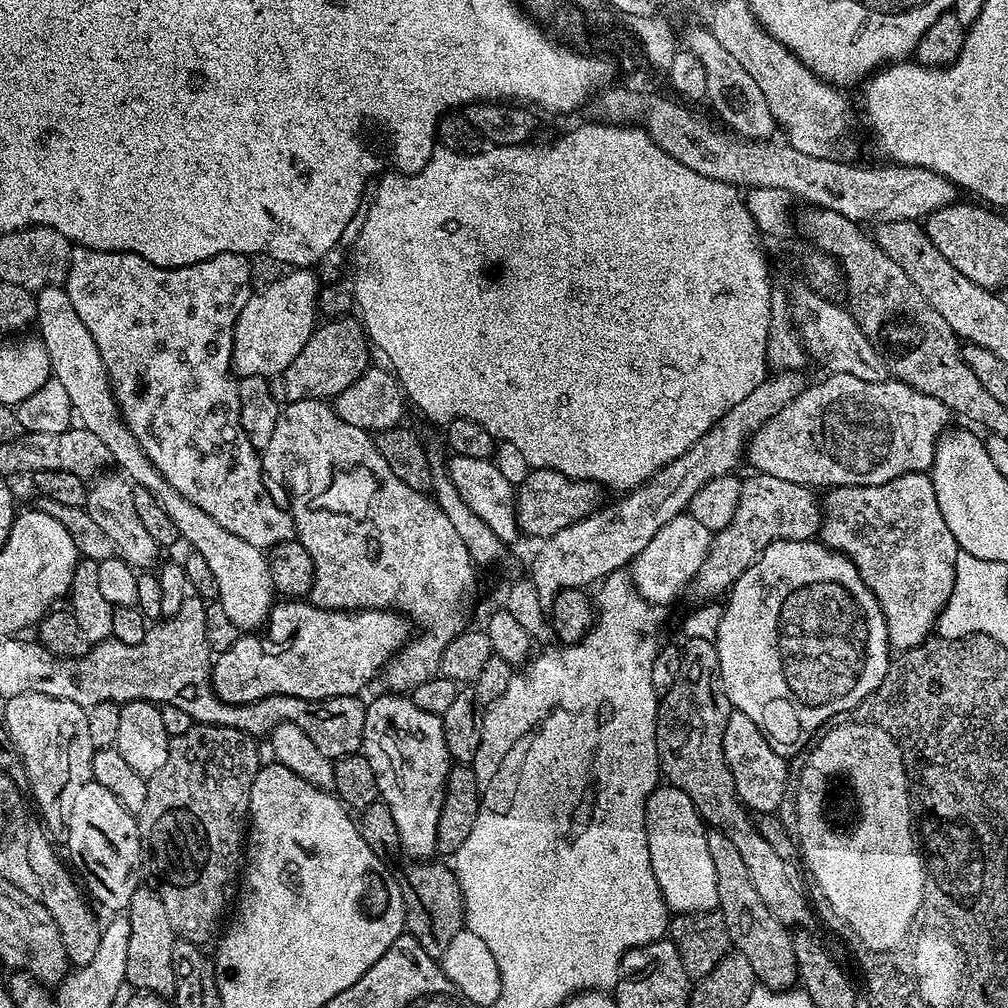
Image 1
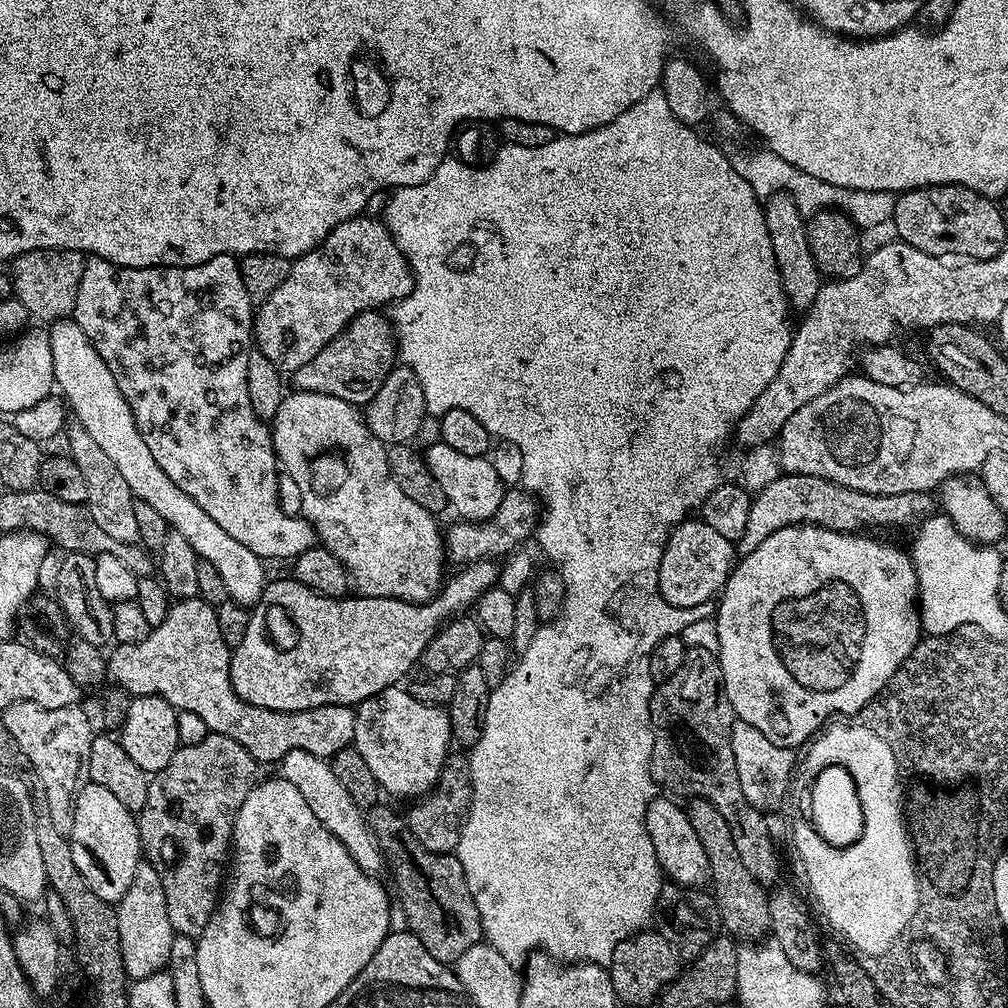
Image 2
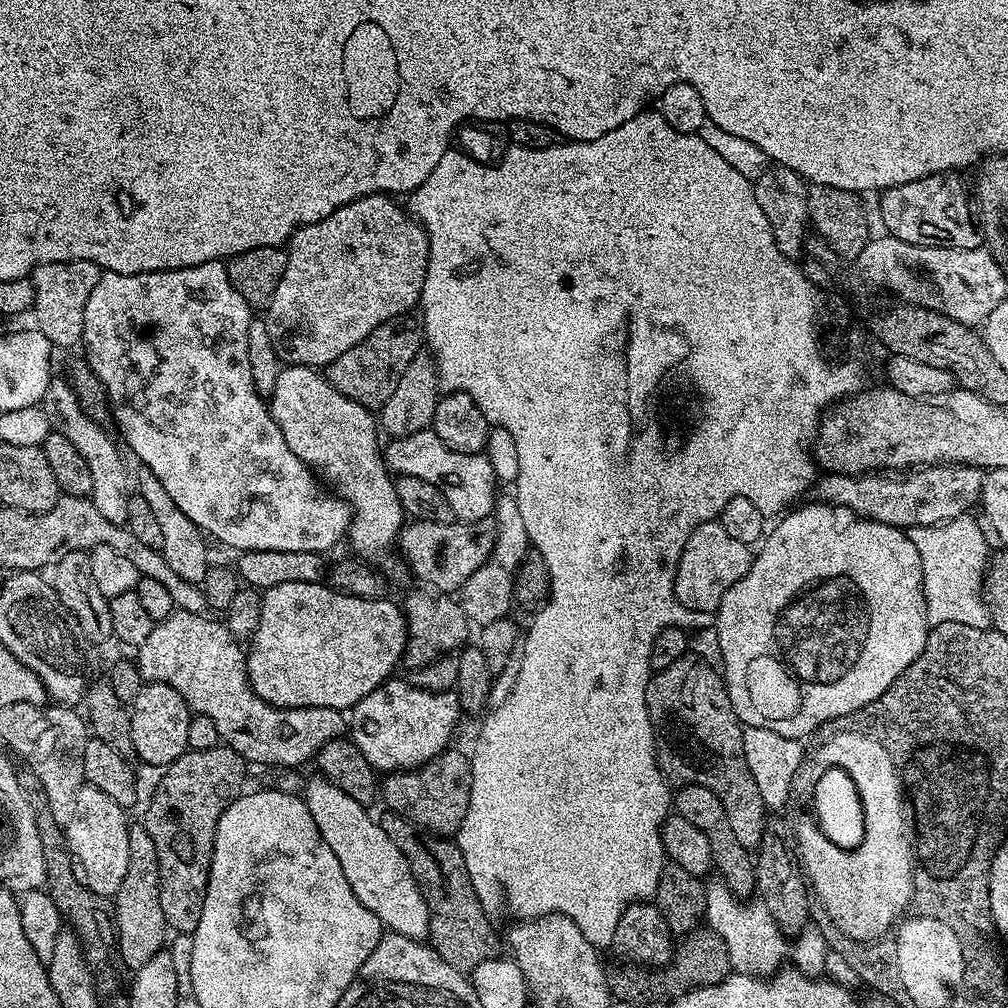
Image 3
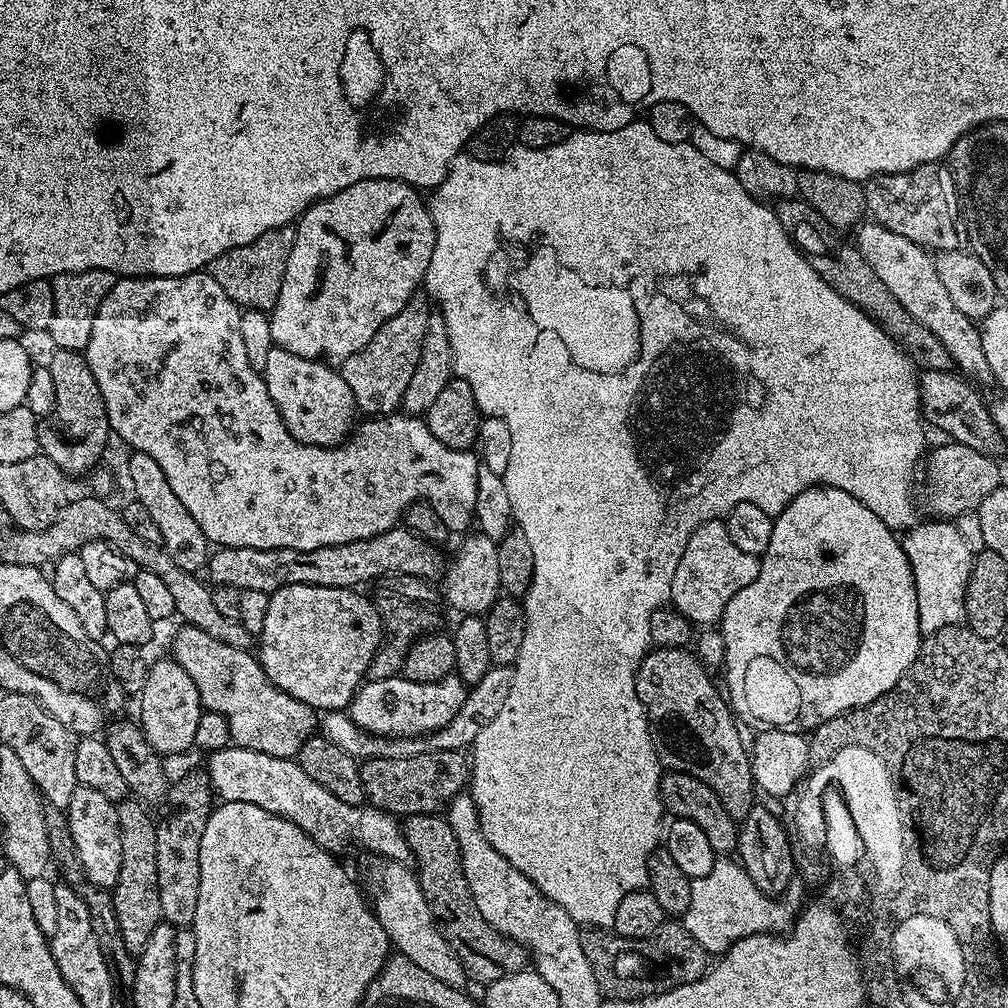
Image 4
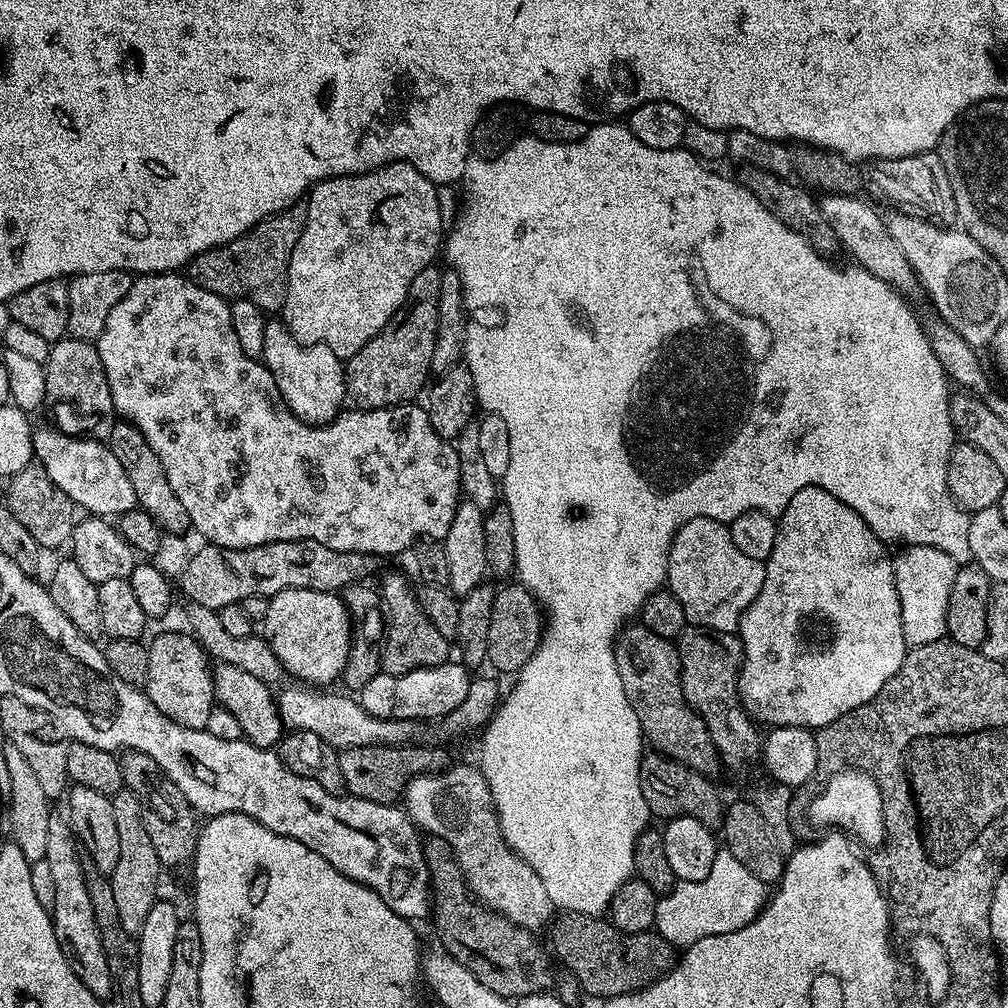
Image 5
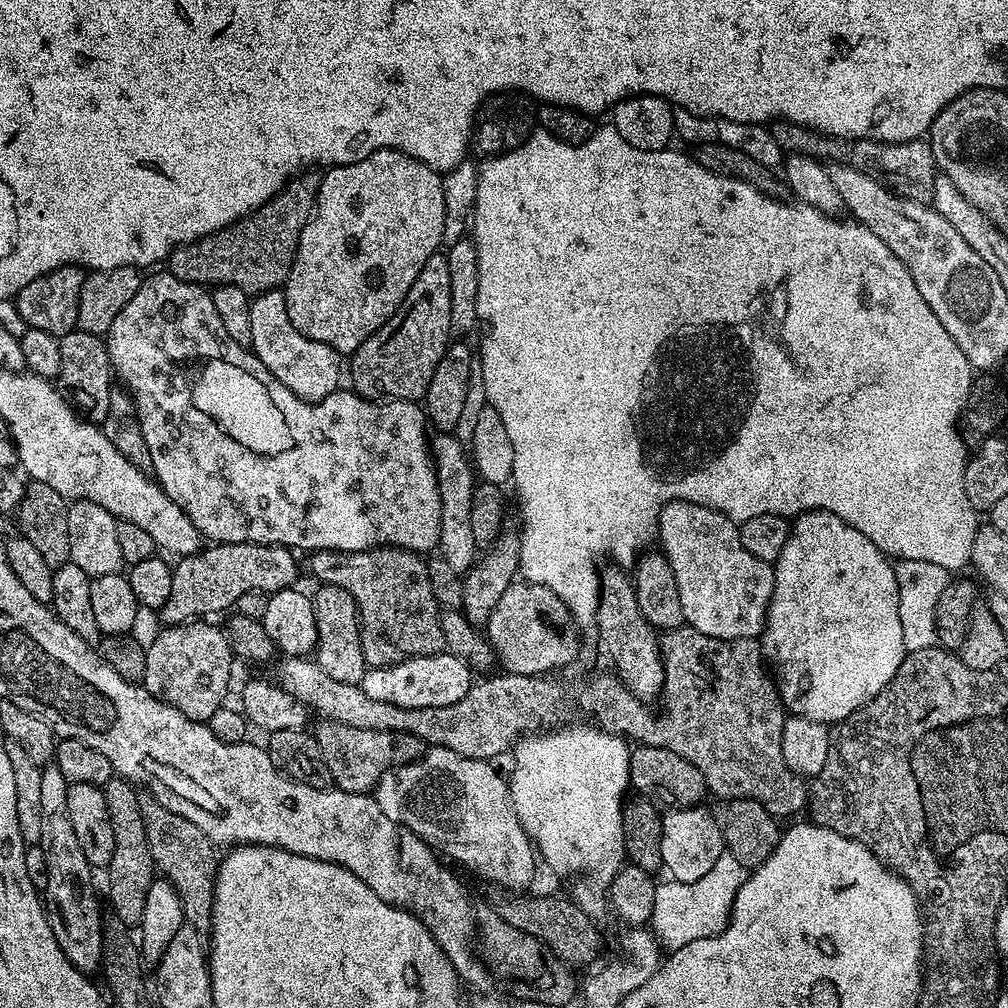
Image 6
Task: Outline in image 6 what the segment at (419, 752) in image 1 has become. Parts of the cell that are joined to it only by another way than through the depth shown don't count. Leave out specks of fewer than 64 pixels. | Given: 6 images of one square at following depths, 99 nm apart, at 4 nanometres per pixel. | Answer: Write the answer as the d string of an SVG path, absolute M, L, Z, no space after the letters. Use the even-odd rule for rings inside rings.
M445 650L432 656L415 656L389 668L368 668L359 686L366 698L374 698L378 702L394 702L394 706L403 708L437 708L450 706L450 702L458 702L458 698L466 698L473 683L472 669Z

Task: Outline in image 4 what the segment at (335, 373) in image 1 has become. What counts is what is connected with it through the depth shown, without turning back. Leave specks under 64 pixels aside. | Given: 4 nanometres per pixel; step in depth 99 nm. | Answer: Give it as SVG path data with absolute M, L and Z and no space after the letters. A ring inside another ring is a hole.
M427 295L412 296L410 302L406 302L406 306L398 310L398 314L394 314L394 318L390 318L390 322L386 322L382 330L378 330L378 334L374 334L374 338L370 338L370 342L362 346L362 350L358 350L358 354L350 354L350 358L346 358L343 364L339 365L338 371L342 378L346 378L346 386L350 386L350 394L354 394L354 402L361 413L368 412L364 414L372 418L387 416L403 405L404 391L406 386L410 386L410 378L420 361L422 338L426 338L426 326L430 322L432 311L434 308Z

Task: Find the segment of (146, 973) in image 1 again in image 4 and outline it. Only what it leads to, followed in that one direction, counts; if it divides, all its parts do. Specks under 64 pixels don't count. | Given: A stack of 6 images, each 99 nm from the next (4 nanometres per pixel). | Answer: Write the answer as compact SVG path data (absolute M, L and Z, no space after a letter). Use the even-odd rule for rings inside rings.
M129 798L119 801L116 813L118 822L122 830L122 870L118 874L116 887L111 889L112 905L116 908L118 918L118 930L122 930L122 942L126 946L129 954L138 954L146 946L150 939L150 934L154 934L154 926L162 922L162 902L158 902L158 846L156 845L156 825L157 821L152 820L148 812L139 799Z

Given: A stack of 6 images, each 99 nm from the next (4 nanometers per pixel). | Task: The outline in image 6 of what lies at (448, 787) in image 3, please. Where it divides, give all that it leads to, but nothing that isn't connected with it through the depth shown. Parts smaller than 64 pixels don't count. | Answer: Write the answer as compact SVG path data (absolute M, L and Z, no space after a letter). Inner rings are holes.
M321 719L319 723L320 725L314 728L318 750L322 750L322 762L326 762L326 770L330 770L333 785L342 792L371 793L383 772L419 760L426 751L424 741L414 738L414 734L406 734L398 730L358 730L358 726L346 726L326 719Z

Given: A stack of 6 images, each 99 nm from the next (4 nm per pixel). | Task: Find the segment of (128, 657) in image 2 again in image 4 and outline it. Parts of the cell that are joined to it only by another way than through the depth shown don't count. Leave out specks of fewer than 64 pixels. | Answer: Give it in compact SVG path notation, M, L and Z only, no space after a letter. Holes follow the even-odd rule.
M180 626L172 640L170 656L198 686L201 705L230 722L230 738L235 747L290 760L302 750L302 742L317 731L318 716L314 709L278 690L249 649L226 646L226 642L210 638L203 630Z

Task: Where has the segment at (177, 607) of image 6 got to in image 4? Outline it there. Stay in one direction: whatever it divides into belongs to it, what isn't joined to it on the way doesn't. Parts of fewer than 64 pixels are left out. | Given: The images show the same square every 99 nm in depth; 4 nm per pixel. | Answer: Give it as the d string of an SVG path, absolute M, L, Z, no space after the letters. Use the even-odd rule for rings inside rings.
M397 526L369 540L355 540L338 546L322 546L318 550L293 548L226 548L217 547L209 555L206 576L213 585L234 586L241 592L262 590L273 593L286 586L326 586L359 589L371 580L414 574L423 580L439 581L446 571L446 560L437 545L416 536L406 526Z

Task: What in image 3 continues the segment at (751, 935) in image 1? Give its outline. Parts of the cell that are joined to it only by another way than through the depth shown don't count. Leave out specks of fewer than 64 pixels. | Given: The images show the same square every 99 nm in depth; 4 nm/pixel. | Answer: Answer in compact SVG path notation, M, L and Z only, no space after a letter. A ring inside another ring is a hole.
M680 784L677 789L677 792L675 789L674 795L671 797L671 807L674 809L675 815L686 818L686 822L698 826L698 830L702 830L702 834L706 834L706 842L710 842L712 867L715 875L720 875L717 876L719 883L724 884L741 898L755 893L756 865L753 853L744 848L742 842L738 842L733 828L730 827L730 822L726 819L726 810L722 810L722 802L718 802L718 798L712 791L706 790L706 786Z

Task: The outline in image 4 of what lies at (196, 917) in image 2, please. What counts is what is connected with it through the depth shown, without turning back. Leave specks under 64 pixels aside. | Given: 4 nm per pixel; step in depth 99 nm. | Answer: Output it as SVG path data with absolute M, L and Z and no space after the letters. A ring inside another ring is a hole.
M203 771L192 772L181 778L177 788L176 785L169 787L166 800L176 805L172 813L156 825L158 902L162 902L163 923L179 930L191 926L194 914L198 914L198 850L202 850L202 830L206 830L208 816L213 810L214 793ZM183 800L184 804L180 804Z

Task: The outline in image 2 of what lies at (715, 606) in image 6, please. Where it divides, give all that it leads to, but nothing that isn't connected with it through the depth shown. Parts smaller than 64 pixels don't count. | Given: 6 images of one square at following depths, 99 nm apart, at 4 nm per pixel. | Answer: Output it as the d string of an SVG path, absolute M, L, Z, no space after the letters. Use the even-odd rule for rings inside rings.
M689 518L672 530L664 547L658 570L658 586L662 598L670 606L693 610L715 597L724 587L734 567L733 541L722 538L718 530L709 526L703 518Z

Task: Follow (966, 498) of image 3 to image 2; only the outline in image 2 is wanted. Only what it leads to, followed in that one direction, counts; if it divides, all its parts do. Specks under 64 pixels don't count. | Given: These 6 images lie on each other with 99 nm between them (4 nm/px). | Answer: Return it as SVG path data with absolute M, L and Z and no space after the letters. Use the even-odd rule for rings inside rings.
M781 474L765 488L752 496L750 519L746 522L744 537L738 542L741 553L754 550L770 534L795 524L816 524L819 528L833 528L836 532L872 530L868 528L896 528L899 524L912 524L933 515L933 497L926 492L906 494L862 494L862 490L850 490L838 482L826 478L814 478L810 474Z

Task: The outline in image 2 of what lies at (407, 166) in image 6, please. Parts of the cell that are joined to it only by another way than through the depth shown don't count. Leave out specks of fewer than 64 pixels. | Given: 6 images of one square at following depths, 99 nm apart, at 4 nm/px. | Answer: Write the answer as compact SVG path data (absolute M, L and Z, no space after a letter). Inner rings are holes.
M361 214L350 218L346 222L342 222L338 226L334 226L334 230L330 230L330 234L326 234L326 238L318 247L311 248L306 254L295 257L295 259L292 260L290 274L286 274L286 282L282 282L282 286L278 286L278 290L274 290L274 294L270 294L270 298L266 298L266 302L255 309L255 347L262 354L266 354L266 358L268 358L270 362L274 362L274 366L279 368L281 373L291 374L294 370L298 370L298 366L303 366L306 362L310 362L310 358L314 358L314 354L318 354L318 350L322 350L322 346L326 346L326 342L333 340L359 312L383 309L385 306L391 305L397 300L406 298L406 294L410 294L413 279L412 267L408 264L408 259L402 254L398 242L394 242L392 231L388 229L388 225L384 223L383 219L376 217L375 220L374 217L368 215L369 214Z

